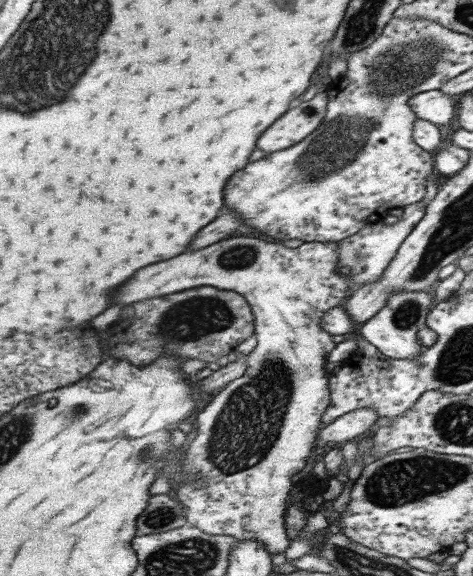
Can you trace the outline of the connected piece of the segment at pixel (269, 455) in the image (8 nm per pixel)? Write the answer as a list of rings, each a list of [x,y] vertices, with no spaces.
[[[232,236],[204,250],[166,260],[166,266],[164,262],[152,264],[142,272],[136,272],[128,284],[114,292],[116,304],[134,304],[208,285],[247,297],[256,316],[257,347],[248,355],[246,374],[228,383],[197,414],[198,429],[189,440],[190,447],[183,459],[187,480],[178,488],[176,498],[186,506],[190,526],[208,534],[262,541],[272,556],[286,552],[290,546],[288,499],[297,486],[292,478],[306,468],[310,456],[316,456],[316,443],[325,425],[323,414],[331,406],[332,367],[328,366],[327,360],[337,343],[324,331],[322,320],[332,309],[344,306],[355,289],[348,275],[336,273],[340,267],[337,250],[336,242],[310,242],[286,248],[276,240],[262,241],[260,236]]]

